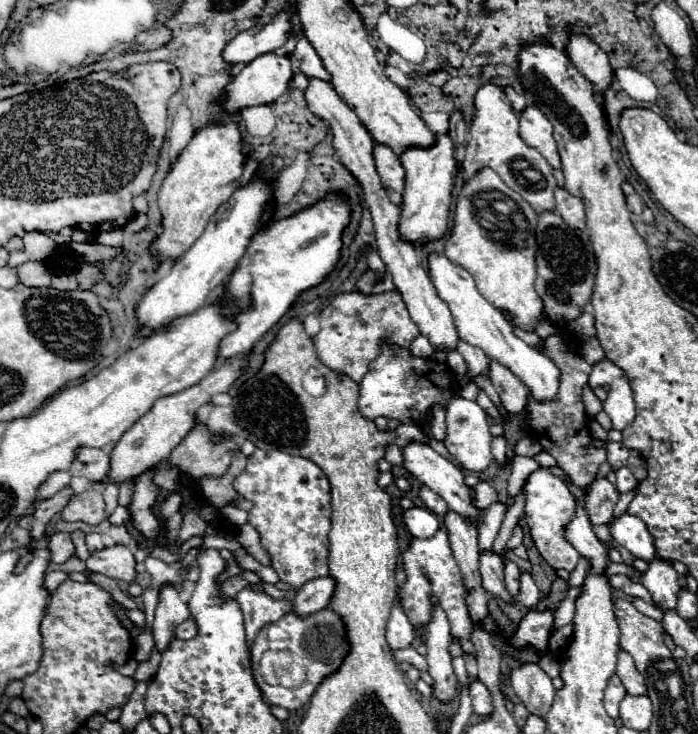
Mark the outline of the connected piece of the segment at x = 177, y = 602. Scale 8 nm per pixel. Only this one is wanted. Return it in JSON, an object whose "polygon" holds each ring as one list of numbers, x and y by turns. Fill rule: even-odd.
{"polygon":[[164,588,160,592,152,624,152,634,158,652,164,652,164,648,168,648,168,644,174,640,176,626,180,626,188,618,188,614,190,614,188,606,180,600,174,588]]}

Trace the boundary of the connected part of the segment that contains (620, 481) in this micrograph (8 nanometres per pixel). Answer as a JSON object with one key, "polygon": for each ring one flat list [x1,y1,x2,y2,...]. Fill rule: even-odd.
{"polygon":[[624,466,624,468,616,470,616,488,618,488,618,492,630,492,636,484,638,484,638,480,630,472,630,468]]}

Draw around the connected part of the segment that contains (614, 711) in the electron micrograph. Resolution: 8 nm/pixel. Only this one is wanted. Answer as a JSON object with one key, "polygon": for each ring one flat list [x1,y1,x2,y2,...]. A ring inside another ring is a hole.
{"polygon":[[614,674,606,686,606,692,604,692,604,708,606,708,608,716,618,718,618,704,624,698,624,694,626,694,626,688,622,686,620,678]]}

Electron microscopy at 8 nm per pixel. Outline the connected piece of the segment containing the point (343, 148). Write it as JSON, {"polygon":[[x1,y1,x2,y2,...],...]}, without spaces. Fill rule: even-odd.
{"polygon":[[308,78,308,88,304,90,308,108,320,116,322,120,328,120,332,134,334,134,334,148,340,152,342,156,342,164,346,166,346,170,358,180,360,190,362,190,362,198,368,206,368,210,372,212,372,220,374,220,374,232,376,232,376,250,380,252,382,262,386,264,386,270,392,274,394,278,394,286,396,290,402,294,402,300,410,312,410,318,416,322,416,326,420,328,422,336,426,336,434,348,432,358,444,362,450,350,456,350,458,344,458,332,456,326,452,322,450,310,448,306,438,298,428,272,424,270,422,264,418,264,418,256,416,256,416,248,426,248,426,244,420,242,408,242,402,240,400,232,398,232,398,222,400,222,400,208,394,206,388,200,388,194,380,182,380,176,376,172,374,166,374,158,372,158,372,146,374,140,370,136,370,132,364,128,364,124,360,124,360,118,356,116,356,112,352,112,352,108,348,108,348,104,344,104,344,100,340,100,340,96,334,92,334,88,330,86,330,82,324,80,316,80,316,78]]}

